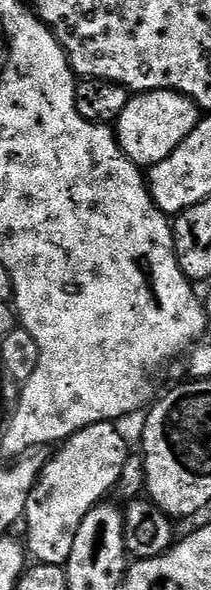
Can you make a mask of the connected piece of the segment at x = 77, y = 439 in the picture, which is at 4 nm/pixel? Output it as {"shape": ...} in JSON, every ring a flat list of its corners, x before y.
{"shape":[[96,423,60,444,54,459,50,458,31,489,23,520,24,542,30,556,37,563,64,567,71,557,75,533,83,525,83,517,116,488,123,473,123,465,131,453,127,440,121,436,120,426,113,423]]}

